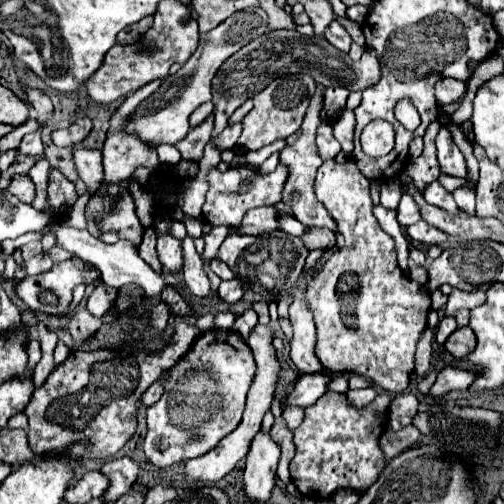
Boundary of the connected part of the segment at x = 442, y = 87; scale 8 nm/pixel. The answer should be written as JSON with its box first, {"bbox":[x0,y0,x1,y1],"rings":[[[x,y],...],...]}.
{"bbox":[435,78,467,104],"rings":[[[441,78],[435,84],[435,96],[437,96],[437,102],[441,104],[451,104],[459,100],[463,96],[463,90],[467,90],[465,82],[455,80],[455,78]]]}

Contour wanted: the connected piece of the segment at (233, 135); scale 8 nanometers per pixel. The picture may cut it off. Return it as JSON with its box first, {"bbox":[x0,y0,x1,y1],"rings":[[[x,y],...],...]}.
{"bbox":[215,122,241,152],"rings":[[[241,122],[239,124],[233,124],[233,126],[227,126],[215,140],[215,146],[219,152],[223,150],[231,150],[235,144],[237,144],[237,138],[241,134]]]}

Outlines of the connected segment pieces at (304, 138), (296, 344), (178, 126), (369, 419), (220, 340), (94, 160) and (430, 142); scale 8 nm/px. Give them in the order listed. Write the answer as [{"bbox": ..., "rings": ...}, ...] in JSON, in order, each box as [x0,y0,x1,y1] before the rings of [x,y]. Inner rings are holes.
[{"bbox":[279,86,341,244],"rings":[[[319,86],[315,96],[313,96],[313,100],[311,100],[311,104],[309,104],[309,108],[307,108],[305,120],[301,124],[301,132],[303,132],[301,138],[293,146],[281,150],[281,154],[279,154],[279,164],[287,164],[287,168],[289,168],[289,176],[287,176],[285,186],[283,186],[281,202],[291,206],[293,216],[301,224],[305,224],[305,226],[327,226],[329,230],[333,230],[337,234],[337,238],[339,238],[339,244],[341,244],[339,230],[335,228],[335,220],[331,220],[331,214],[327,212],[327,208],[323,208],[323,204],[319,204],[319,200],[315,196],[315,172],[317,172],[319,164],[323,162],[323,160],[319,160],[319,152],[315,148],[315,132],[317,132],[317,128],[321,124],[321,120],[319,120],[321,104],[323,104],[323,88]]]},{"bbox":[289,292,323,372],"rings":[[[299,292],[289,306],[289,320],[293,326],[293,340],[291,340],[291,360],[301,372],[323,372],[323,364],[315,356],[315,322],[313,312],[305,304],[303,292]]]},{"bbox":[127,6,269,148],"rings":[[[253,6],[251,10],[241,10],[235,14],[243,14],[243,18],[241,16],[229,16],[223,24],[219,24],[211,32],[201,34],[199,48],[193,52],[193,56],[175,74],[167,76],[163,80],[163,84],[147,100],[141,102],[137,112],[131,116],[131,122],[127,124],[129,132],[133,132],[133,128],[135,128],[141,142],[157,148],[159,144],[177,144],[179,140],[183,140],[183,136],[187,136],[187,132],[189,132],[191,112],[211,98],[211,78],[215,76],[217,68],[233,52],[241,50],[251,40],[265,34],[269,28],[267,26],[269,24],[267,12],[261,6]],[[235,24],[237,24],[237,30],[235,30]]]},{"bbox":[291,392,391,500],"rings":[[[325,392],[321,396],[321,400],[317,400],[313,406],[305,408],[305,418],[303,424],[293,432],[293,442],[295,442],[295,458],[291,460],[291,480],[293,484],[299,488],[301,494],[305,494],[307,498],[313,500],[323,500],[323,498],[331,498],[339,488],[351,488],[357,492],[365,492],[379,476],[379,472],[385,468],[385,458],[379,450],[379,436],[385,430],[385,422],[387,422],[387,408],[389,408],[391,396],[381,392],[373,404],[365,406],[365,408],[353,408],[347,404],[345,394],[337,394],[337,392]]]},{"bbox":[143,330,253,468],"rings":[[[209,330],[201,334],[177,364],[167,370],[163,396],[147,410],[149,430],[143,444],[147,460],[157,468],[165,468],[215,448],[241,422],[253,374],[251,348],[237,332]]]},{"bbox":[73,146,103,194],"rings":[[[79,146],[73,150],[73,162],[77,166],[79,178],[87,184],[91,194],[95,194],[103,180],[103,166],[101,166],[101,152],[97,148]]]},{"bbox":[407,120,441,192],"rings":[[[433,120],[427,130],[425,130],[425,136],[423,136],[423,142],[425,142],[425,150],[423,154],[413,160],[407,168],[409,168],[409,176],[415,180],[415,186],[423,192],[425,184],[433,182],[439,178],[441,174],[441,168],[439,168],[439,162],[437,162],[437,152],[435,152],[435,136],[439,132],[439,120]]]}]

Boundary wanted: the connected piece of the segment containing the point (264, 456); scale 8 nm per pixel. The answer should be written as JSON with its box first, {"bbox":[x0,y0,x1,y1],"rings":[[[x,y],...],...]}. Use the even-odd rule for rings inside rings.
{"bbox":[243,432,279,502],"rings":[[[259,432],[247,454],[247,468],[243,472],[243,492],[253,502],[267,502],[275,488],[275,474],[279,462],[279,446],[269,434]]]}

